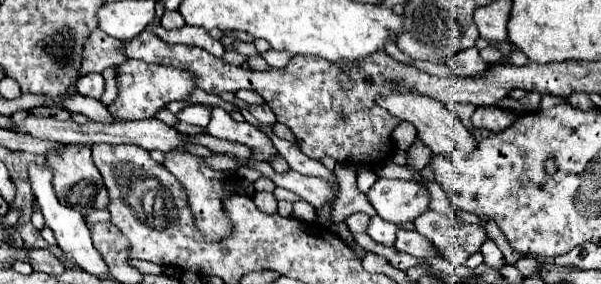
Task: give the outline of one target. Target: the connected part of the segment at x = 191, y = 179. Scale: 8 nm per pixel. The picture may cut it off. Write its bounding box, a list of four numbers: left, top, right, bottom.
[164,149,240,243]

